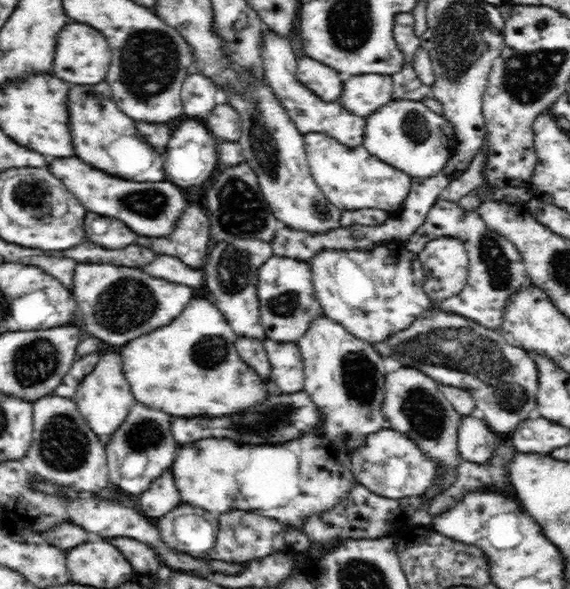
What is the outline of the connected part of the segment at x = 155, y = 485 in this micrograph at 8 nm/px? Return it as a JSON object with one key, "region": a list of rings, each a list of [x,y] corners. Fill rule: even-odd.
{"region":[[[166,470],[150,484],[144,495],[140,495],[140,509],[144,515],[162,517],[180,505],[180,494],[172,477],[171,470]]]}

